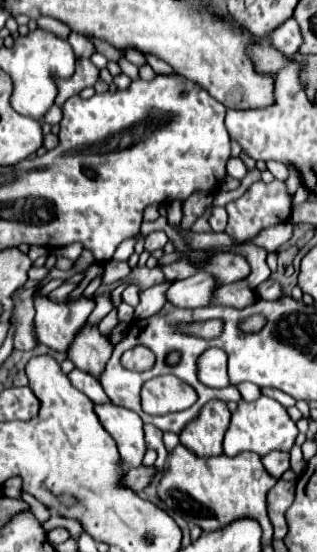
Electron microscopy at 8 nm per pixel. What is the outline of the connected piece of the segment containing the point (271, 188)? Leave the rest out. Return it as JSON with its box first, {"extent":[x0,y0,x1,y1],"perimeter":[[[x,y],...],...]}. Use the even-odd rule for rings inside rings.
{"extent":[225,179,291,243],"perimeter":[[[277,179],[271,181],[271,183],[257,181],[239,199],[227,203],[225,209],[229,213],[229,223],[225,227],[225,233],[235,243],[243,243],[245,239],[251,239],[253,235],[257,235],[263,227],[287,221],[291,215],[291,197],[287,195],[287,189],[285,189],[283,181],[277,181]]]}

